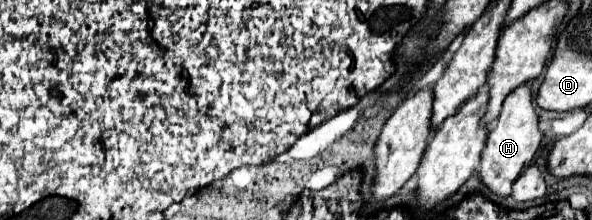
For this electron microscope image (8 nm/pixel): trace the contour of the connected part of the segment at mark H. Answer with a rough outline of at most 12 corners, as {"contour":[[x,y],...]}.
{"contour":[[532,83],[502,105],[476,169],[506,197],[542,143]]}

